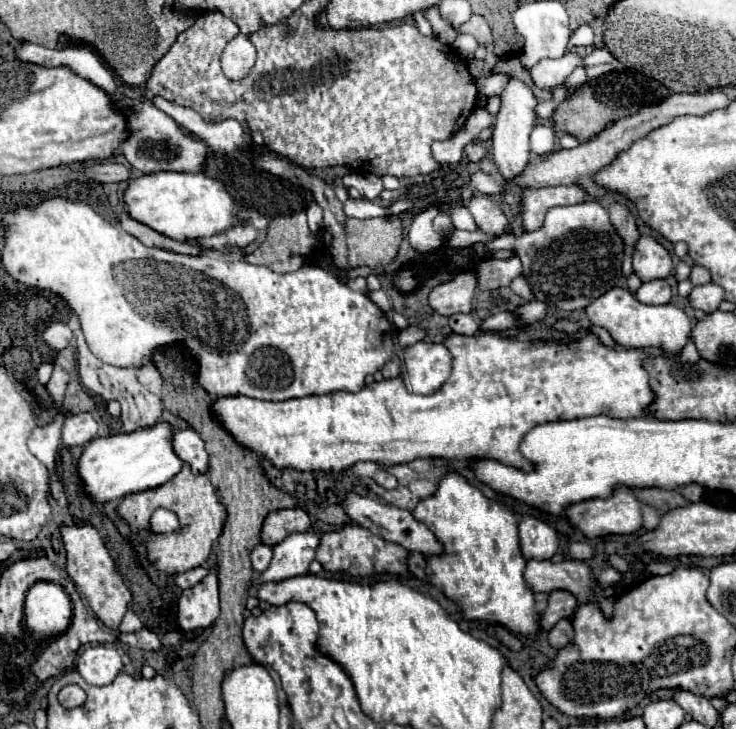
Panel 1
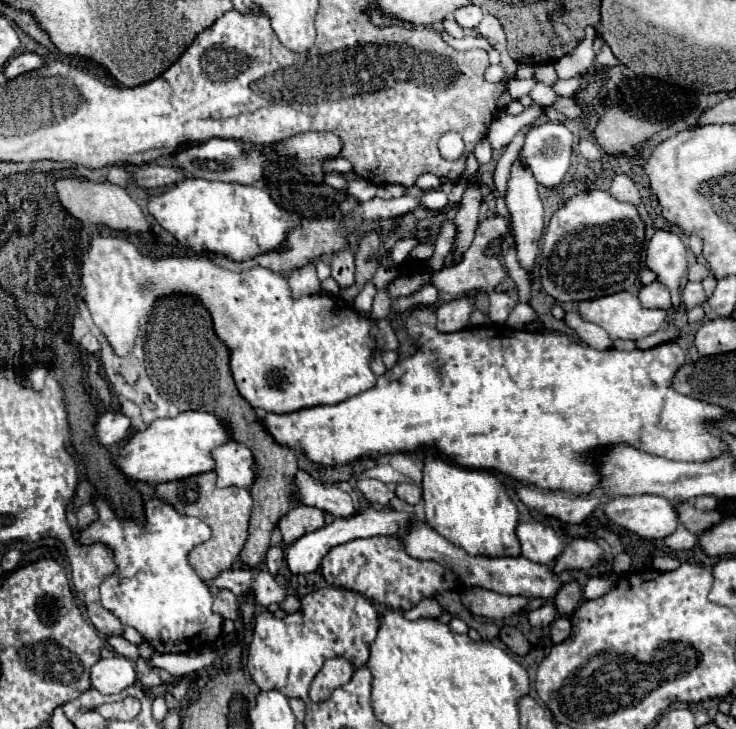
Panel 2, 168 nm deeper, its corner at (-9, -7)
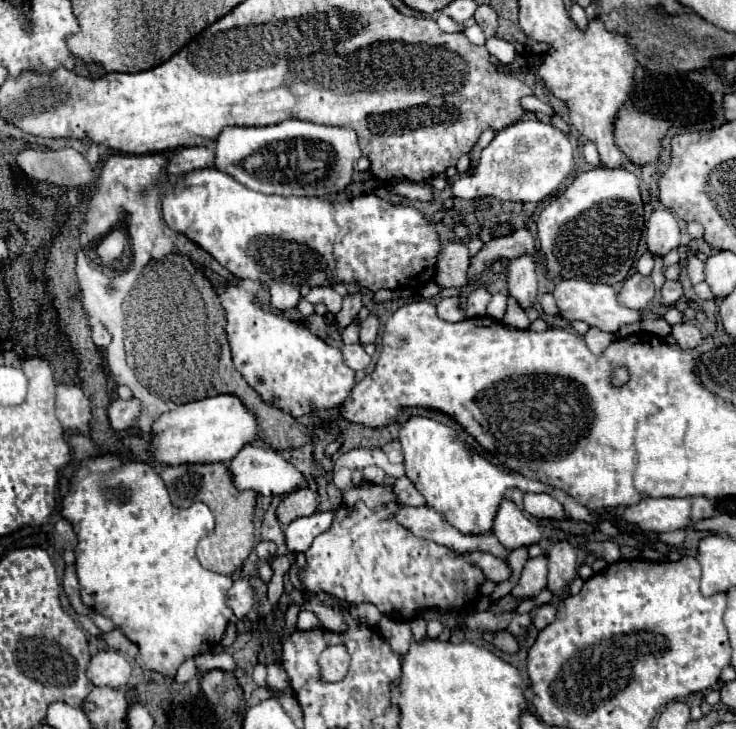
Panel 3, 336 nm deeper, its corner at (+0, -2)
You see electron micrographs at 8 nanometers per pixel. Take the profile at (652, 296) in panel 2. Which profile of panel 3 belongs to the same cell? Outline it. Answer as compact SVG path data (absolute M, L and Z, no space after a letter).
M634 273L628 277L620 289L620 303L632 309L644 309L652 297L654 297L654 283L652 277L644 277L640 273Z

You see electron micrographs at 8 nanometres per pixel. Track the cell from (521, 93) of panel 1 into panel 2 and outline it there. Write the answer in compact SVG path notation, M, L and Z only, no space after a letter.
M521 160L513 164L511 178L509 178L509 184L507 184L505 204L507 204L509 214L511 214L511 230L513 230L513 238L515 238L517 262L531 278L535 260L539 256L539 240L543 236L543 204L541 204L539 194L537 194L537 182L535 182L533 174L527 170L527 166Z

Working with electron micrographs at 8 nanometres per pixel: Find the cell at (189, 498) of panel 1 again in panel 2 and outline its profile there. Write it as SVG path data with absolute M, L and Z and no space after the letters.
M203 472L195 474L183 480L173 480L159 484L155 490L155 496L169 502L179 514L185 516L197 516L203 522L207 522L213 530L211 540L197 546L189 554L189 562L199 574L201 580L211 582L213 576L219 576L225 570L231 570L233 564L239 560L239 552L243 550L243 544L247 540L247 528L249 528L249 516L253 508L251 492L245 488L217 488L217 474L215 472Z

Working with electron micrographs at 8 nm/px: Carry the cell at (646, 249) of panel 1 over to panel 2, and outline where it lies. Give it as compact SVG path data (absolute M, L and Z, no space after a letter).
M655 230L647 248L647 266L657 272L657 280L661 280L671 293L671 306L667 310L667 321L673 322L681 309L681 276L687 270L687 248L683 238L677 232Z

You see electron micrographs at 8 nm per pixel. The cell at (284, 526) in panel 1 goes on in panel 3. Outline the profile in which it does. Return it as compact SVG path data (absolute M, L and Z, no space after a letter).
M304 487L300 491L294 491L292 495L286 495L278 509L276 509L276 517L278 521L286 527L290 525L294 519L298 517L308 517L308 515L314 515L316 513L316 507L320 503L320 497L316 491Z

